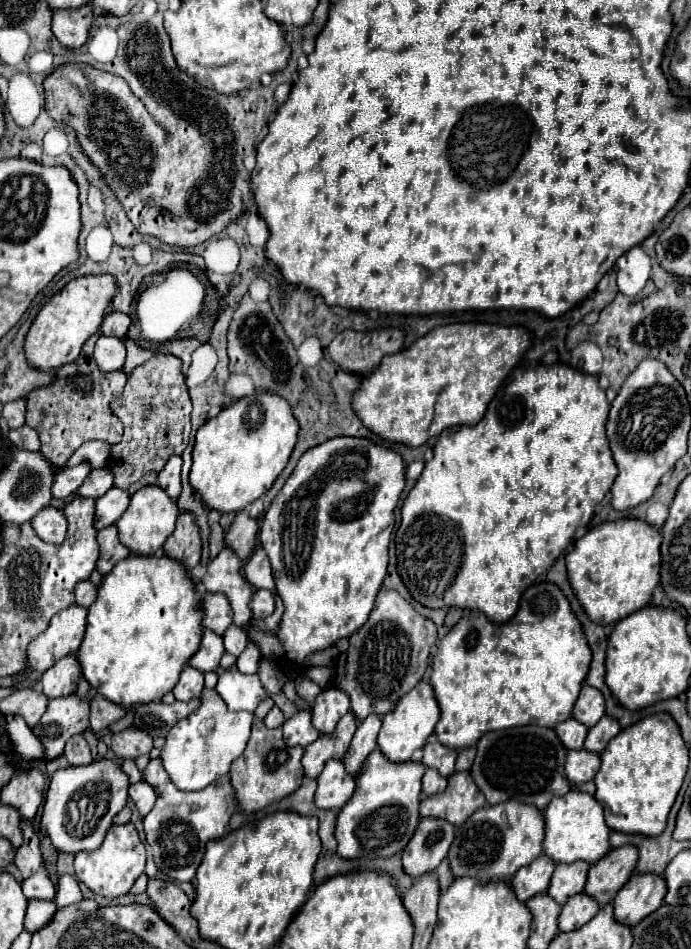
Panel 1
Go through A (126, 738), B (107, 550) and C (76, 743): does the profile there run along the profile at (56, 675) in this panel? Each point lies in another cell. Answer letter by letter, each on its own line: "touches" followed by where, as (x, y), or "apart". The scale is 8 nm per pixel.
A: apart
B: apart
C: apart

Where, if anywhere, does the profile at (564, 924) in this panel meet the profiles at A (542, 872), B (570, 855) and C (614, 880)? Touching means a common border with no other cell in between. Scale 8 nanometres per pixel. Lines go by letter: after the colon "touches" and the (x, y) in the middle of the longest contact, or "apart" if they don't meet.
A: apart
B: apart
C: touches (593, 898)

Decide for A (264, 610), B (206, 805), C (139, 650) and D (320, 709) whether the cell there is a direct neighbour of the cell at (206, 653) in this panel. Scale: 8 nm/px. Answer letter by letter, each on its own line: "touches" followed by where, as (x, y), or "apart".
A: apart
B: apart
C: touches (197, 648)
D: apart

